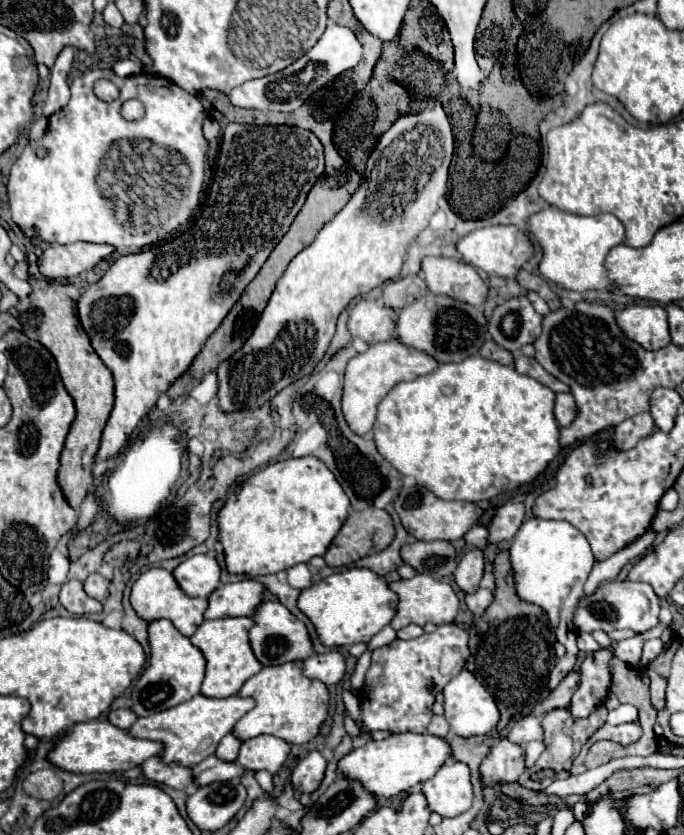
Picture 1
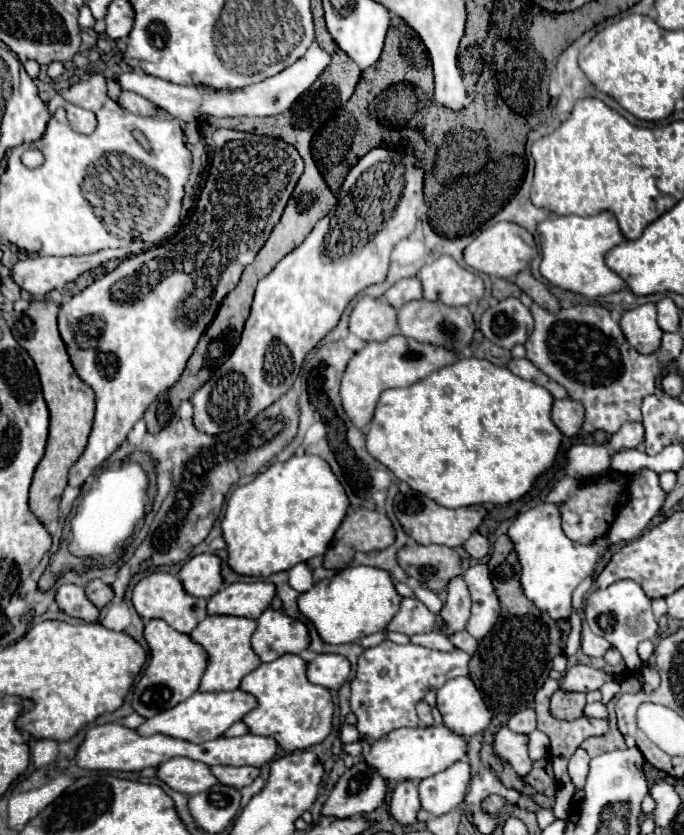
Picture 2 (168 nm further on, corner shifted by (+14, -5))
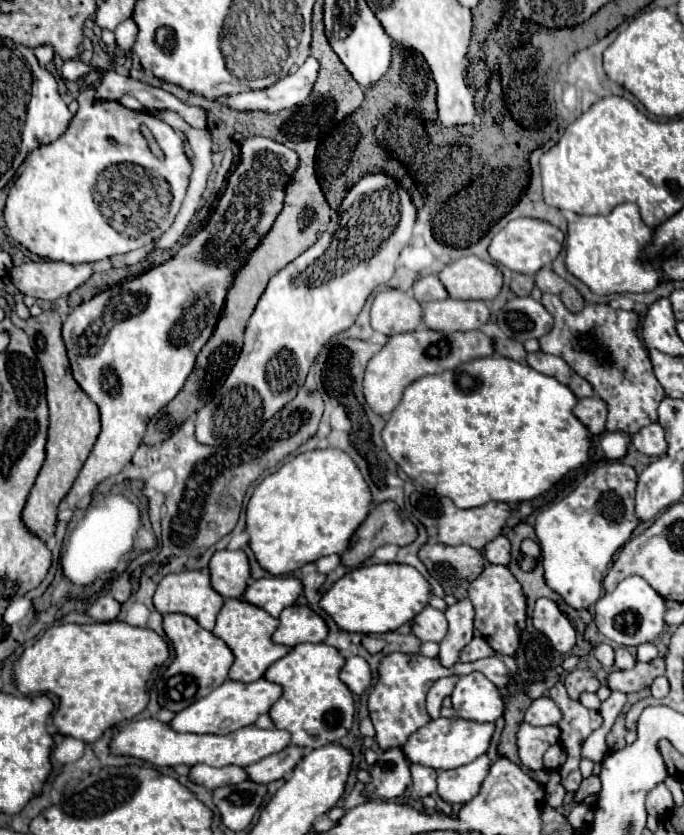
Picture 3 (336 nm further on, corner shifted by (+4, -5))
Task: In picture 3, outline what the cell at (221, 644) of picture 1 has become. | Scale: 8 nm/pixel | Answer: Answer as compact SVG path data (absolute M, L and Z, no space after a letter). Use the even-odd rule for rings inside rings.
M232 598L232 600L226 600L220 614L218 614L218 620L216 620L216 626L214 626L214 634L218 638L222 638L230 650L234 652L236 660L234 660L234 666L230 668L230 678L232 680L238 680L238 682L254 682L254 680L260 680L264 676L264 672L268 670L270 664L274 664L276 660L280 660L282 656L286 656L290 652L288 646L284 644L274 644L272 642L272 634L276 632L278 628L278 620L272 618L266 610L242 600L242 598Z

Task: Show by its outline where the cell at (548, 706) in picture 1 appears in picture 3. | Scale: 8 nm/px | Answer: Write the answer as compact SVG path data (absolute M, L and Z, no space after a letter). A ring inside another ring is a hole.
M656 658L648 664L638 662L636 668L632 668L632 670L610 672L608 674L608 688L620 690L620 692L626 692L626 694L638 692L638 690L648 688L654 682L654 678L658 678L662 674L664 674L664 660L662 658Z

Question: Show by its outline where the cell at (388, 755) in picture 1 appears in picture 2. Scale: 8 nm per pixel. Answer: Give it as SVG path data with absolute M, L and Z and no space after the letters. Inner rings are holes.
M446 726L430 728L398 728L380 740L376 740L366 754L360 756L368 766L372 766L386 782L404 780L424 780L432 774L446 770L450 764L466 758L466 738L450 732Z

